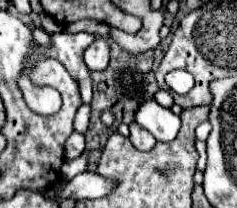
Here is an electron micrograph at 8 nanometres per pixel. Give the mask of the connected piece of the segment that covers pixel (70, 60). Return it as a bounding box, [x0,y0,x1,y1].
[32,33,96,103]

